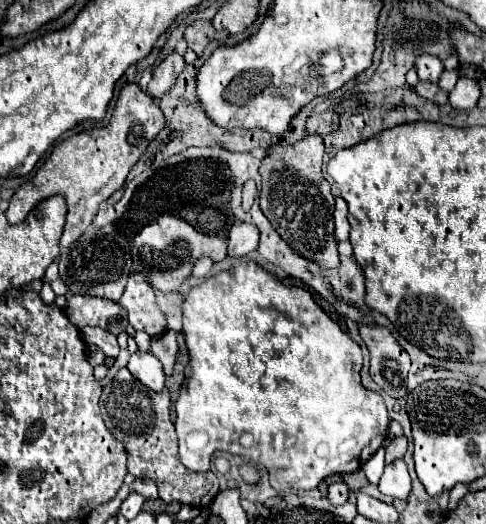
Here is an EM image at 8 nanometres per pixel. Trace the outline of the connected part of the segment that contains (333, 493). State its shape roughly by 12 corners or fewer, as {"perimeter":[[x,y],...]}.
{"perimeter":[[344,481],[328,487],[328,501],[332,505],[348,503],[350,487]]}

